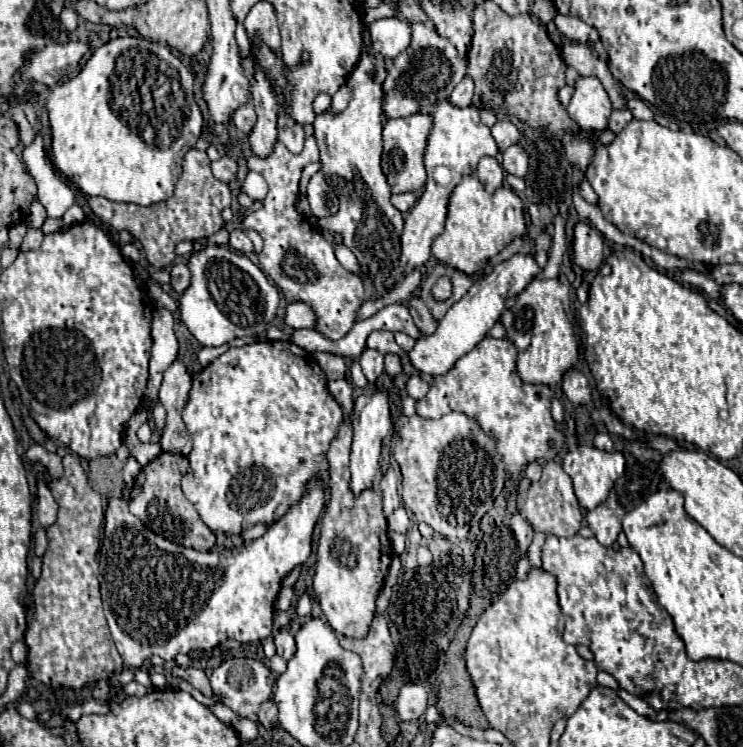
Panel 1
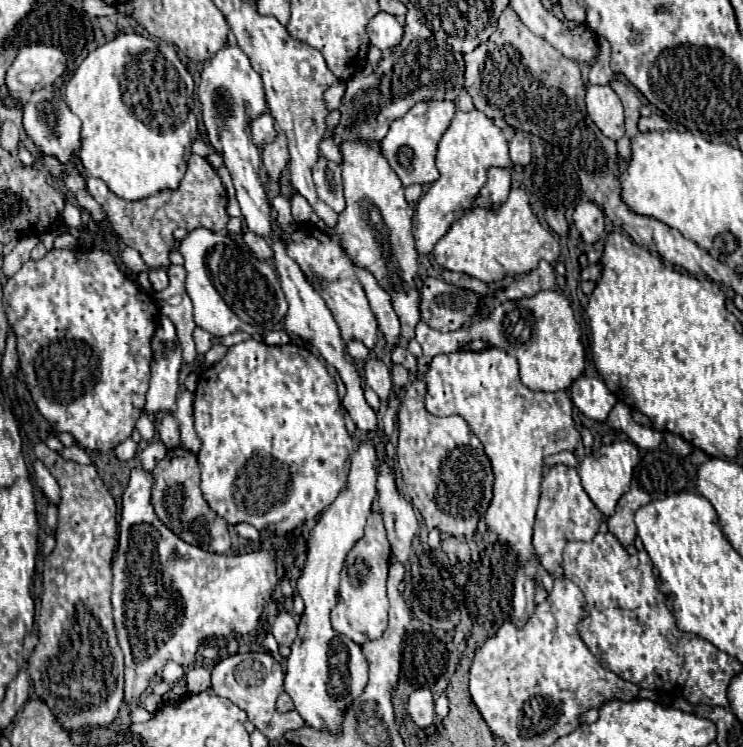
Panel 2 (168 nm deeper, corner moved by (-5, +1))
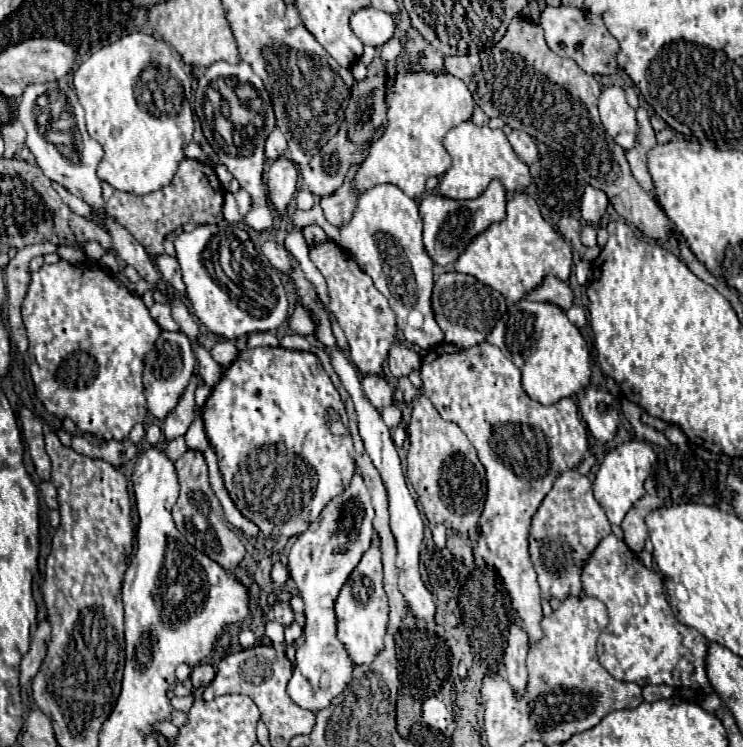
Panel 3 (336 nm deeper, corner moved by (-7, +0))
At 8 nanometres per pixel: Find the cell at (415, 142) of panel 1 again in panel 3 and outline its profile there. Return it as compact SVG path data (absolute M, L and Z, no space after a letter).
M395 71L395 77L389 81L391 85L391 95L389 95L389 111L387 111L387 133L377 139L371 149L367 159L363 161L361 169L355 175L355 191L363 191L369 187L375 187L379 183L395 183L405 195L411 199L421 197L425 193L425 181L429 177L441 177L449 165L451 157L443 149L443 137L447 135L449 129L457 127L459 123L467 121L473 113L473 97L471 91L465 87L465 83L453 75L429 75L429 73L415 73L415 71Z

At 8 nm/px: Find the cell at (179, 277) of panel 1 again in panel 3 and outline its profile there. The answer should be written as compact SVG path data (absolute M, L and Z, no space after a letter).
M159 255L155 259L155 263L157 263L157 269L161 271L161 279L165 279L165 283L169 283L169 287L173 287L175 293L185 297L185 283L181 277L181 267L179 267L177 259L169 257L169 255Z

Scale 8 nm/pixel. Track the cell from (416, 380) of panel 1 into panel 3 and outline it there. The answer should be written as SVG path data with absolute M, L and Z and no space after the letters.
M423 393L413 399L407 435L407 479L413 485L429 523L443 523L447 529L453 529L459 535L467 535L477 527L487 499L485 467L479 461L475 447L469 443L461 427L441 419L437 409Z

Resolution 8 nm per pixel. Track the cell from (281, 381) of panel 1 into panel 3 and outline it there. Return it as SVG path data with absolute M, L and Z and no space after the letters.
M253 347L253 349L245 349L237 355L237 359L231 363L231 367L227 367L219 379L219 383L211 389L211 395L207 397L205 405L203 405L203 423L205 423L205 433L207 433L207 439L211 443L211 447L215 449L217 453L217 461L219 461L219 471L221 471L221 477L223 477L223 483L225 483L225 489L229 491L229 497L233 499L235 507L249 519L253 521L259 531L263 535L275 535L279 533L279 527L287 525L289 523L289 537L293 535L299 535L303 533L309 523L313 523L313 519L319 517L319 513L325 509L325 505L337 497L341 491L345 491L345 487L349 487L351 483L351 477L355 473L355 449L353 449L353 441L351 441L351 435L333 435L327 427L327 419L325 415L329 411L335 411L343 425L347 425L347 413L345 413L345 405L337 393L337 389L333 387L329 375L323 371L321 367L321 361L309 353L309 351L291 351L291 349L285 349L285 347Z

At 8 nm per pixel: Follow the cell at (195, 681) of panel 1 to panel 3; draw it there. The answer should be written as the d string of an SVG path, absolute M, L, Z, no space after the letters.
M197 665L191 671L191 683L195 689L205 689L215 677L215 669L211 665Z

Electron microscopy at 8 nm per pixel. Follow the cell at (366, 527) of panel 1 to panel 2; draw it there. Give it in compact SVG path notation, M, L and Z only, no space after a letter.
M373 512L367 520L365 536L347 554L347 560L341 572L339 602L333 614L335 632L345 634L359 646L369 640L381 638L383 630L387 628L389 600L385 592L385 582L387 582L389 558L391 558L391 550L389 550L389 540L387 540L385 526L383 526L383 516L379 512Z

